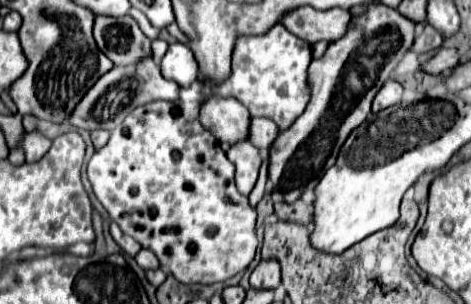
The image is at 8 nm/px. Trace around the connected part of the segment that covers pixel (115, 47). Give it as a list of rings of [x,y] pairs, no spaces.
[[[97,16],[93,36],[99,50],[117,66],[129,66],[151,56],[151,40],[131,16]]]

